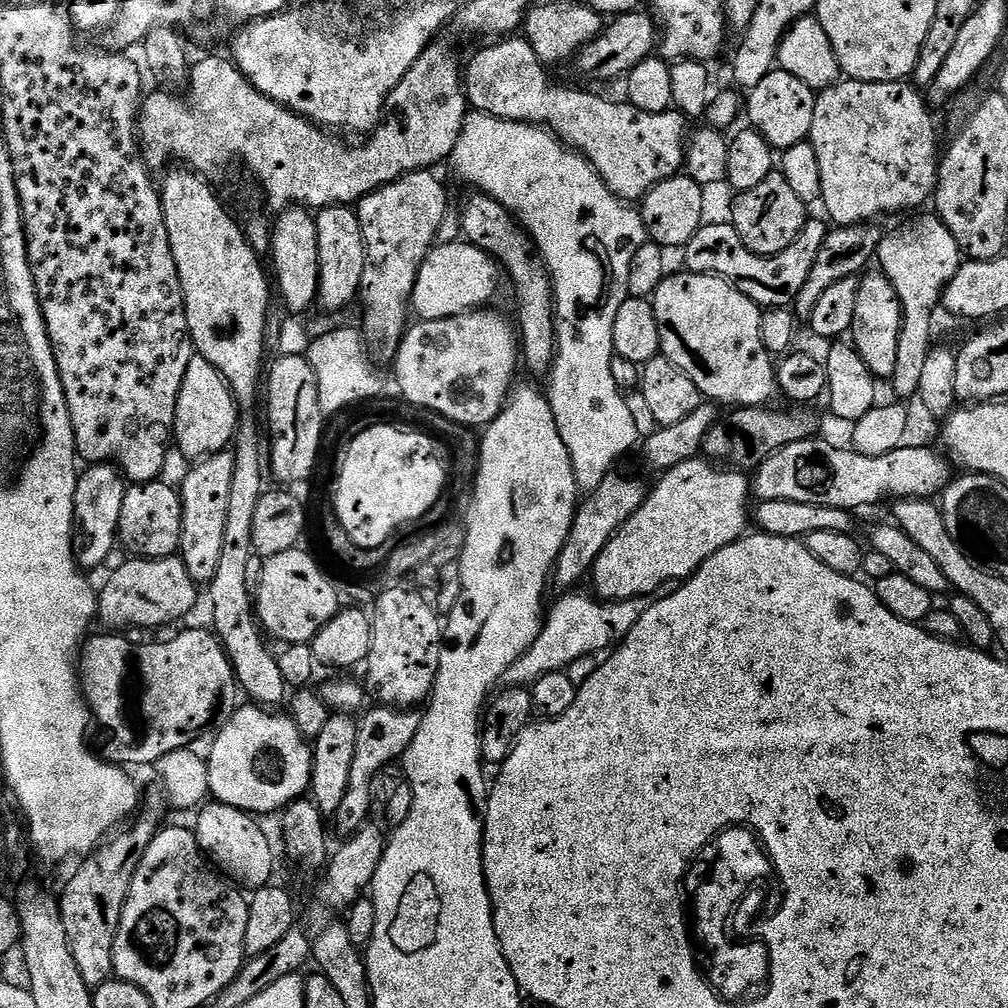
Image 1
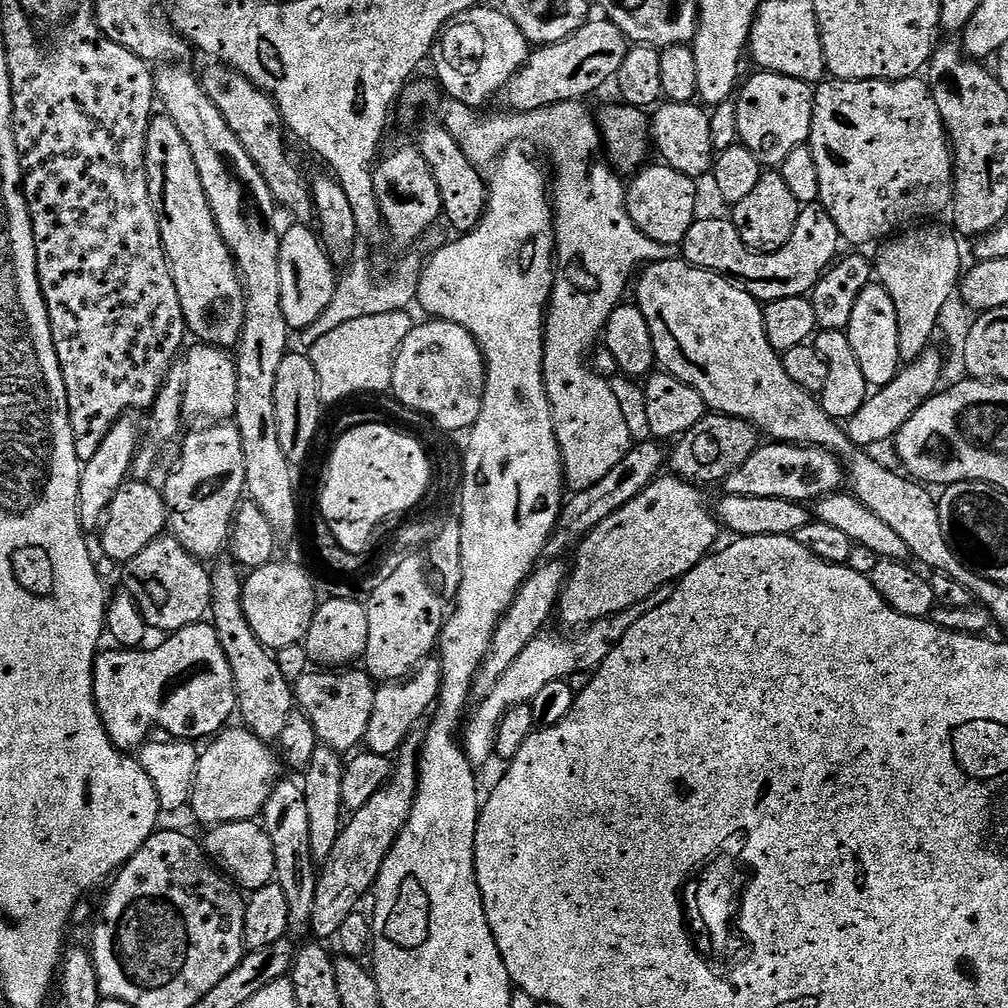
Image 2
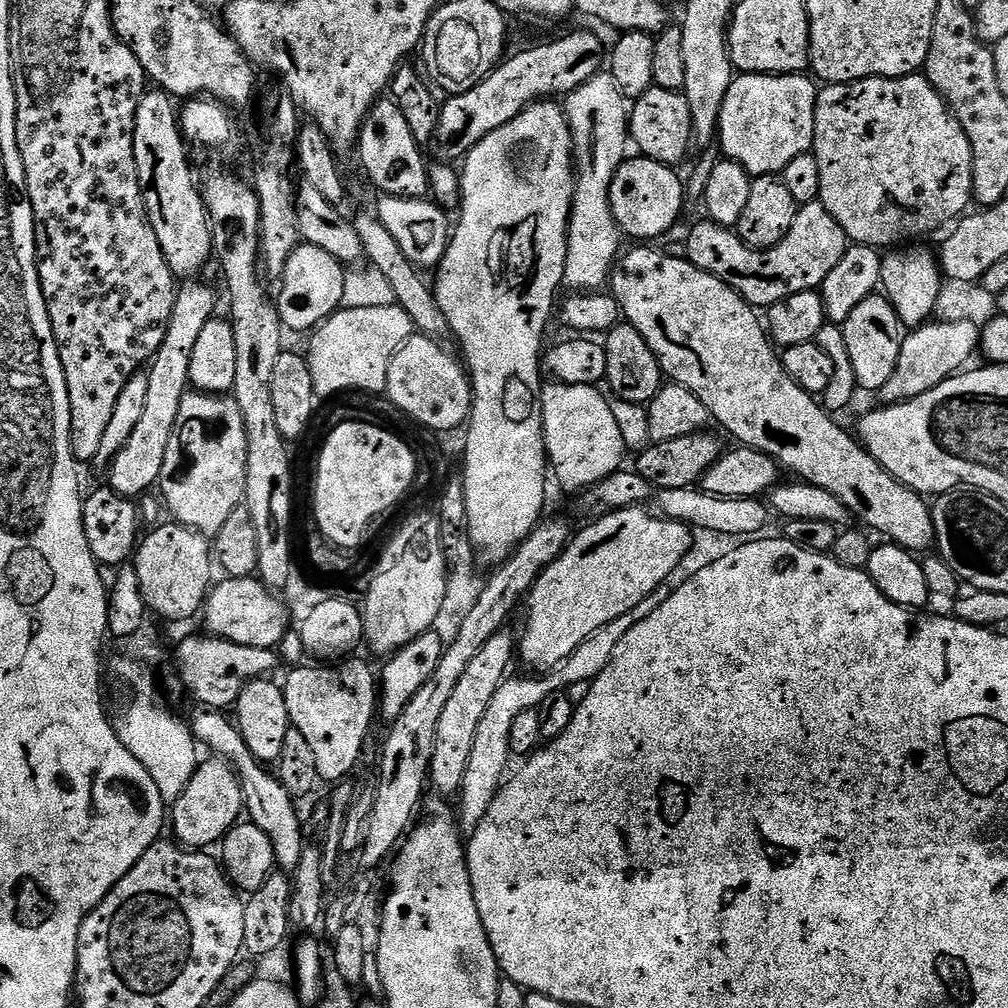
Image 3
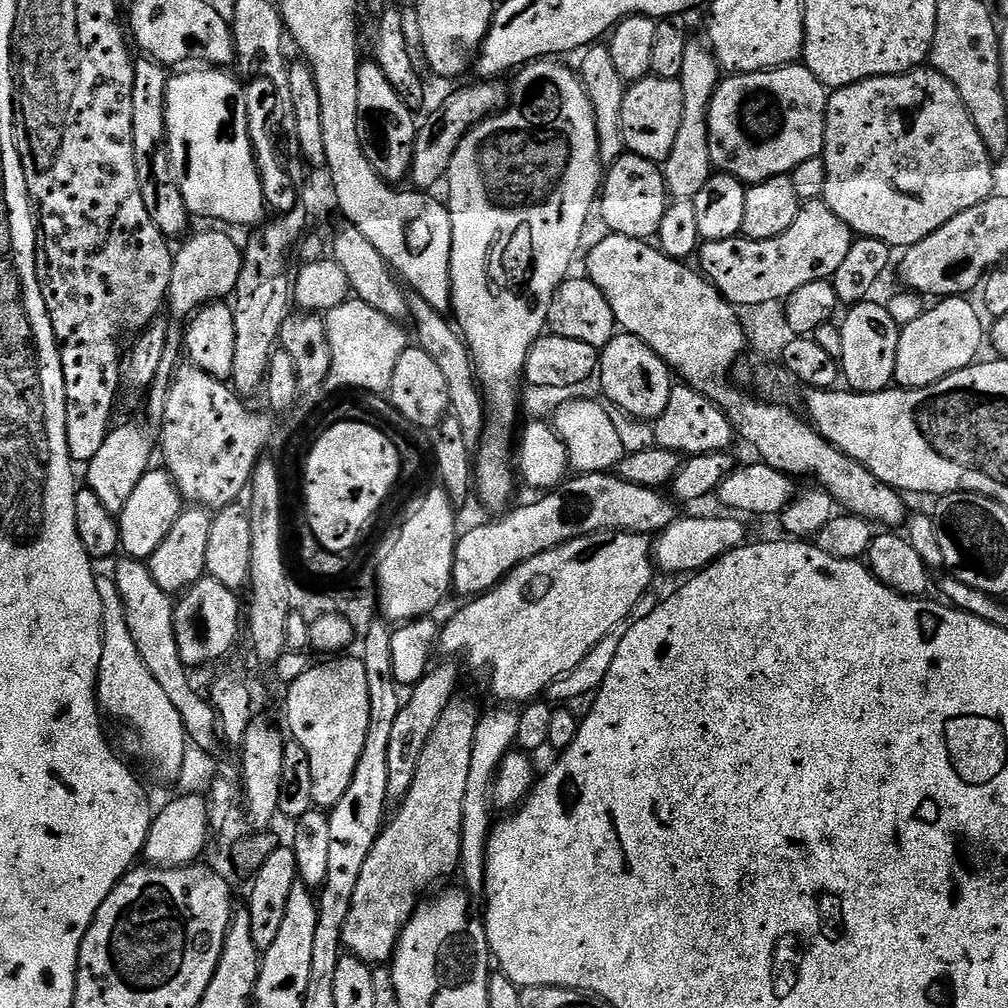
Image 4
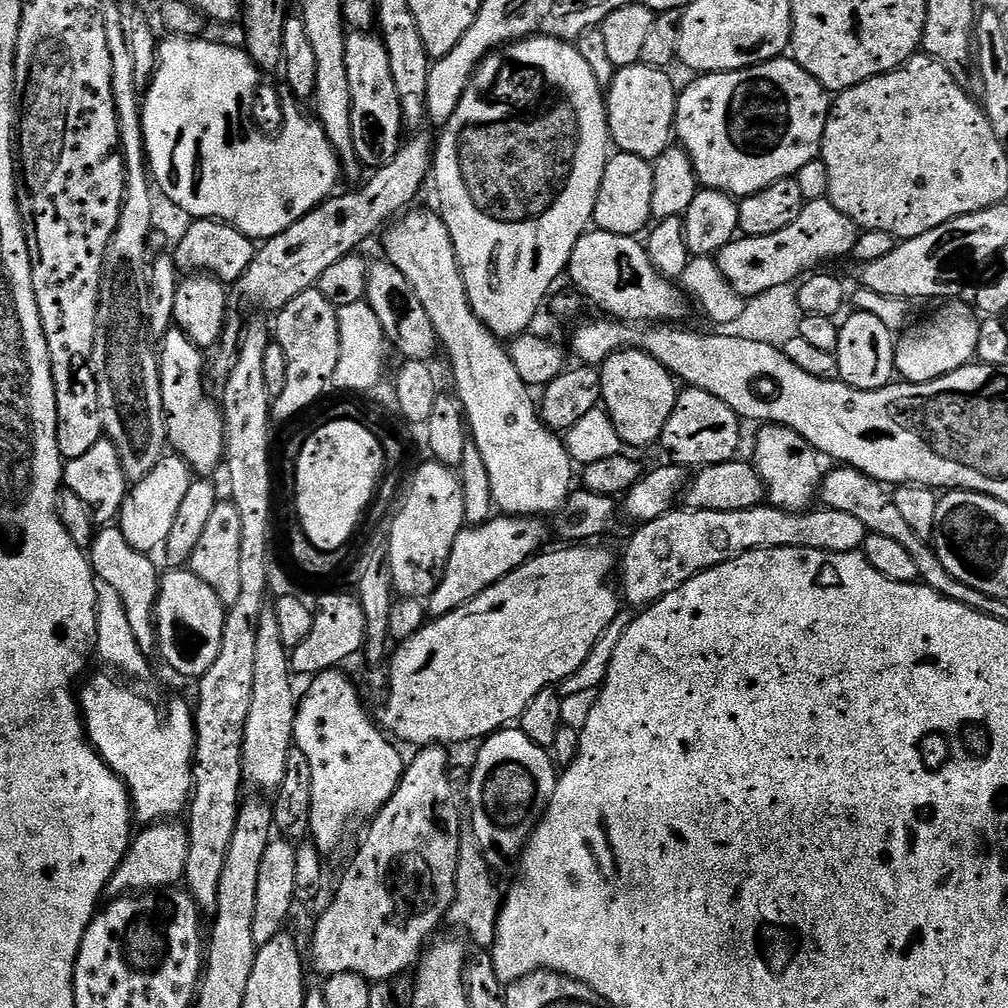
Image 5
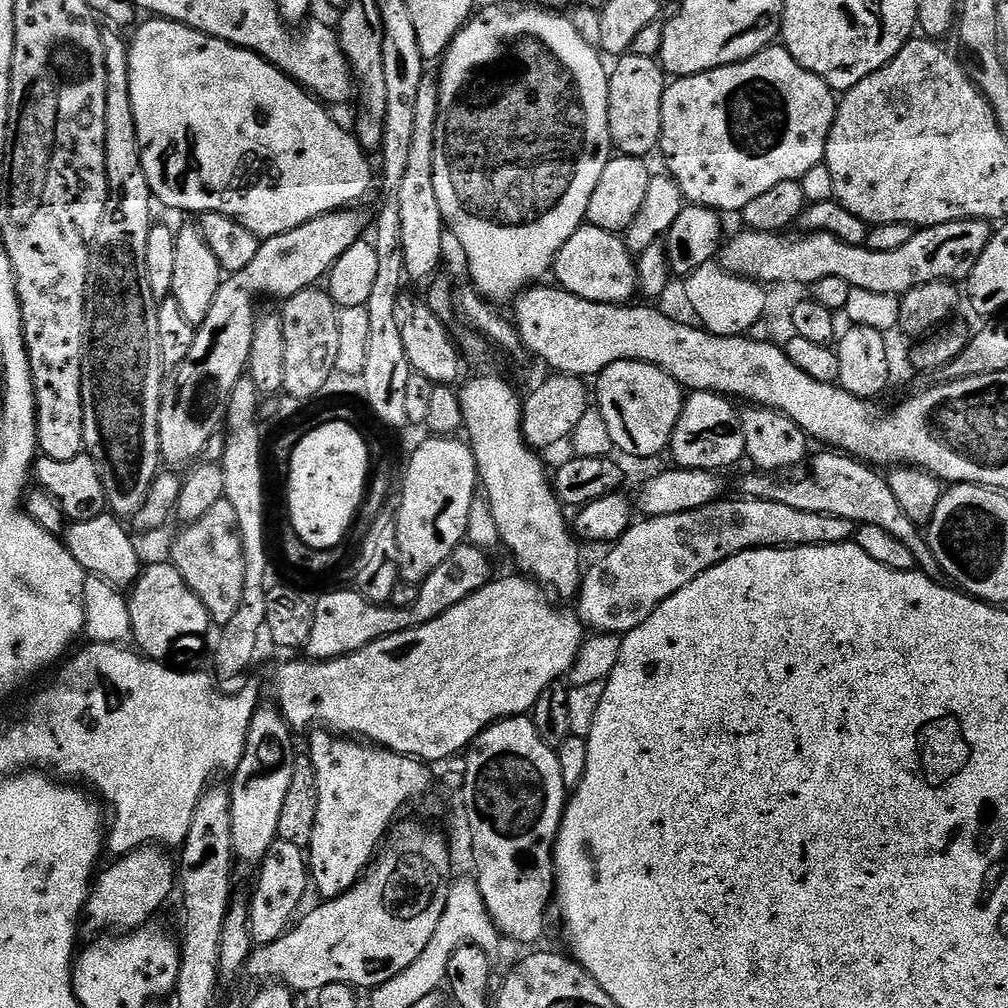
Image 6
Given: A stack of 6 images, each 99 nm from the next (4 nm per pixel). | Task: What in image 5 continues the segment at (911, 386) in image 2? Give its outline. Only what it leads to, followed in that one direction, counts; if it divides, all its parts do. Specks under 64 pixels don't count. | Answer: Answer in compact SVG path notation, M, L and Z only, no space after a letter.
M952 300L928 322L906 328L896 341L895 366L899 377L909 384L925 384L971 363L978 346L981 321L977 311L962 300Z

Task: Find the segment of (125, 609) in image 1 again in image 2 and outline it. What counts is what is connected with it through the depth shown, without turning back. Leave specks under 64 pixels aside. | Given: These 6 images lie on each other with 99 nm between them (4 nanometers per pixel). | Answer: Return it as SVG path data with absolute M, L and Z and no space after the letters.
M171 534L160 536L146 550L128 561L126 590L133 596L149 629L171 634L191 624L199 624L212 607L212 574L205 561L196 559Z

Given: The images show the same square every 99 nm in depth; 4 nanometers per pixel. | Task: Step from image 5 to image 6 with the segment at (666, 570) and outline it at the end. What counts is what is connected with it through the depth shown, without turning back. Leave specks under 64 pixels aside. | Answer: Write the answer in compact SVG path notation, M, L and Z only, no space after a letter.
M721 498L705 508L690 510L686 514L654 516L633 523L625 536L621 536L607 549L608 552L592 569L585 571L578 593L578 615L585 629L596 634L627 634L633 632L666 598L678 594L682 586L694 582L698 574L721 564L726 558L747 552L750 548L805 548L815 544L846 544L853 539L852 521L841 516L810 514L806 510L794 510L794 506L782 506L778 502L751 498Z

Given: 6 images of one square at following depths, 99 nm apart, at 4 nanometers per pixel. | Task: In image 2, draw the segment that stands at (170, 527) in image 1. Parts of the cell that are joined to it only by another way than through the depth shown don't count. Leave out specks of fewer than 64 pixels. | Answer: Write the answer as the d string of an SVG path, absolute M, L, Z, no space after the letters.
M135 478L129 479L128 483L114 494L114 502L110 502L108 511L99 529L100 548L112 560L117 560L120 566L127 565L146 546L150 546L168 528L168 507L164 501L164 493L152 482L145 482Z

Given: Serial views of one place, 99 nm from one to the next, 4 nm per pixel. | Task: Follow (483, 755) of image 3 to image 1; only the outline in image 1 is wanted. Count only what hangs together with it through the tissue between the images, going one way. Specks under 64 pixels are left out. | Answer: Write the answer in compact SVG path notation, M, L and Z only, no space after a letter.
M569 590L559 597L556 605L547 609L540 636L530 650L510 670L506 670L503 683L510 688L522 688L535 684L537 678L551 672L565 671L574 658L604 654L620 643L626 634L646 614L649 597L636 600L601 600L595 595L583 596L580 590Z

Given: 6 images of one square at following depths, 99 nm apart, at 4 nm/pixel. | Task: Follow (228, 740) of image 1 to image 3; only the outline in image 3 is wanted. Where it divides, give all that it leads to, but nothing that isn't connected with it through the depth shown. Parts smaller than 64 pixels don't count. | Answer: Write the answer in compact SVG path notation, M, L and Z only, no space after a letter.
M208 758L197 767L190 786L171 805L170 828L176 831L175 839L185 849L208 850L211 844L219 845L223 841L245 812L244 791L240 789L236 771L219 758Z

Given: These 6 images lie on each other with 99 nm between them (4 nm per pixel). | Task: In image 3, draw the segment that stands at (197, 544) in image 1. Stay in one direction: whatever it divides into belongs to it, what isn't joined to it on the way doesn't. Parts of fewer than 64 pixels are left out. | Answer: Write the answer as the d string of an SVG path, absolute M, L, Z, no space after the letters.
M190 390L182 398L158 481L163 507L172 511L171 519L215 538L226 526L226 518L245 503L247 449L246 422L242 422L238 402L228 394Z

